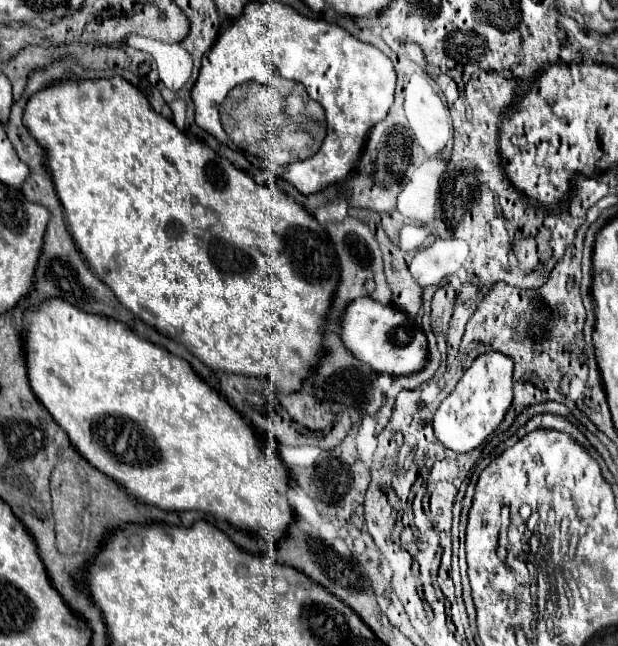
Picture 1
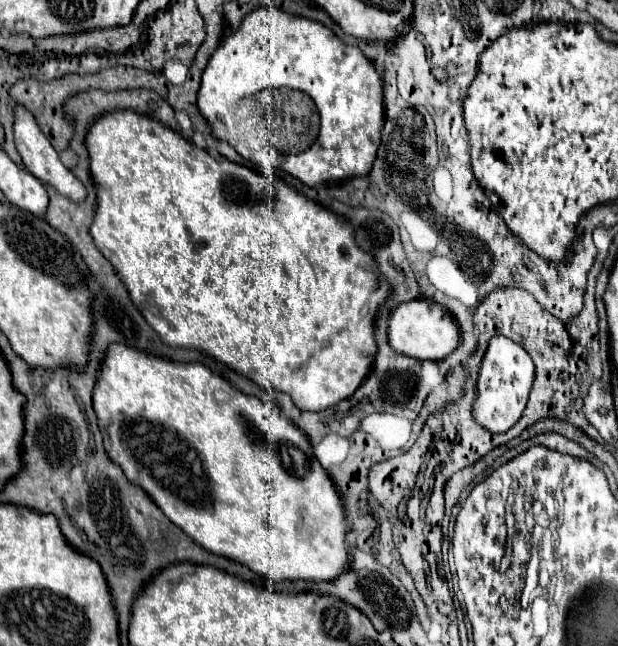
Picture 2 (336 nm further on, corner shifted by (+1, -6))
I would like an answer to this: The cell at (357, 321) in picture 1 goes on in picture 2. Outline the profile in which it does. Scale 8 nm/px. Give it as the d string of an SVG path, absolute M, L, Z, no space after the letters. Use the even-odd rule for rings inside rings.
M413 299L409 303L397 305L391 311L387 325L387 341L401 355L409 355L421 361L443 361L449 353L457 349L459 329L453 317L443 307L435 305L429 299Z

